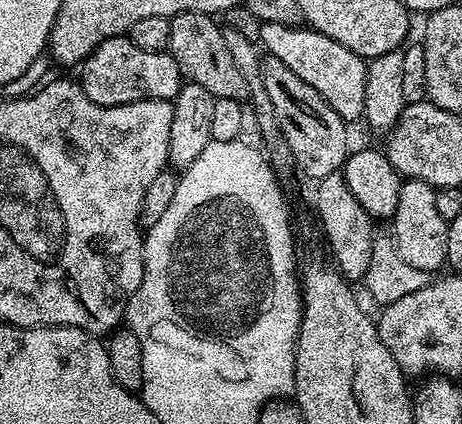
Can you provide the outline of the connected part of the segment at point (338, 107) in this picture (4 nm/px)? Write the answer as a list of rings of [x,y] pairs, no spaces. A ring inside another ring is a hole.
[[[261,22],[259,45],[268,49],[273,58],[282,60],[298,80],[310,84],[342,116],[344,121],[352,124],[354,120],[363,119],[364,101],[366,100],[366,72],[368,67],[365,59],[359,58],[350,48],[342,48],[338,40],[330,40],[330,36],[322,36],[322,32],[313,30],[307,25],[287,26],[286,24],[270,24]]]

